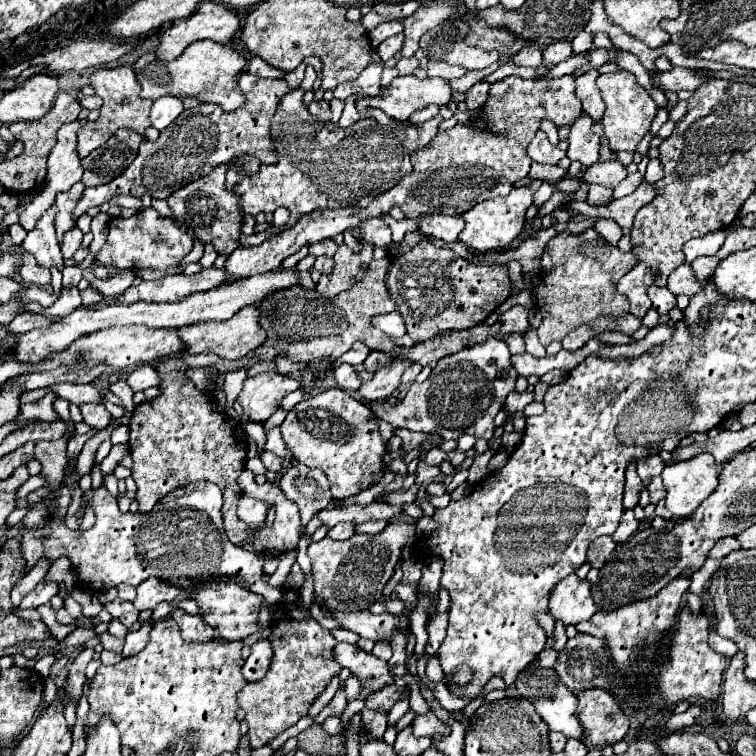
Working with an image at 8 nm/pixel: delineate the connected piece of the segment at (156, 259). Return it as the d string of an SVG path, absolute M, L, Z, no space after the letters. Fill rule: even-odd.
M153 207L139 211L137 215L123 219L113 217L109 221L109 233L103 249L97 253L97 261L103 267L121 267L121 269L169 269L177 267L181 259L193 249L193 237L177 227L173 219L161 217ZM141 265L141 267L137 267Z

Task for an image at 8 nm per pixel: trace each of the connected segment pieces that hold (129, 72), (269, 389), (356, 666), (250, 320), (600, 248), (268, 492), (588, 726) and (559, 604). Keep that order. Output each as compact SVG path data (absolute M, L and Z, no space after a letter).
M119 65L113 69L95 69L89 75L89 85L95 89L95 93L103 99L103 107L101 107L101 115L97 121L89 121L85 123L79 133L77 133L77 153L79 157L85 157L87 153L91 153L93 149L101 147L117 129L127 127L129 131L137 131L143 133L151 123L149 123L149 109L151 109L151 99L141 99L139 91L141 85L137 81L137 75L133 71L133 65Z
M261 373L245 379L245 387L239 393L239 403L247 417L261 423L279 409L279 403L285 395L299 387L299 381L289 375Z
M337 643L335 649L335 661L341 665L341 667L347 667L351 669L353 675L357 675L363 683L363 691L359 695L359 699L353 699L349 701L347 705L347 711L344 711L341 716L342 720L347 722L351 719L351 715L355 711L361 711L363 709L363 701L369 693L373 691L379 691L383 685L391 683L393 677L389 673L389 667L385 661L377 659L373 653L365 653L363 649L359 649L357 645L351 645L351 643Z
M251 305L251 307L243 307L239 313L235 313L227 321L207 321L201 325L189 325L185 329L179 329L179 337L185 341L189 353L211 351L225 359L241 359L253 353L253 349L257 349L257 345L265 341L265 329L261 329L259 317L261 317L261 311Z
M593 227L575 235L563 231L555 235L545 251L553 259L553 269L535 277L535 307L541 313L537 335L543 347L551 341L561 341L565 335L581 325L591 325L599 315L623 317L629 313L629 301L617 293L617 281L637 263L633 253L623 253L609 245Z
M247 469L247 473L241 473L241 489L245 495L265 501L267 505L275 505L275 523L273 527L261 527L253 535L255 551L265 553L269 549L275 549L277 553L285 553L297 547L299 543L299 509L293 501L289 501L283 491L277 485L263 485L259 487L255 483L255 473Z
M587 689L585 693L579 693L577 719L585 729L581 743L587 747L613 745L623 739L629 729L629 721L615 697L605 689Z
M575 573L565 577L553 591L549 599L551 615L563 625L577 625L591 615L595 615L595 603L591 597L591 585L587 579L579 579Z

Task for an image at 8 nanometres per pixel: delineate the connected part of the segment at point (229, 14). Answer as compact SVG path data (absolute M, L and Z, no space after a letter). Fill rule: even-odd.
M205 1L197 7L197 11L187 17L187 19L181 19L179 23L173 23L169 29L165 29L159 37L159 45L155 49L155 55L157 59L163 59L163 61L173 61L177 59L193 41L199 41L199 39L211 39L211 41L217 41L217 43L227 43L231 37L235 37L235 33L239 31L239 17L235 15L233 9L225 7L223 3L213 3L213 1Z

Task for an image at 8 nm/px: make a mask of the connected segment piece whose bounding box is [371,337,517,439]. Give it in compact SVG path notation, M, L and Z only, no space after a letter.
M489 337L489 341L483 345L475 345L439 359L427 381L411 383L403 401L395 405L387 401L373 403L371 409L379 419L389 421L393 427L439 433L443 439L457 439L463 433L491 439L495 429L493 419L501 411L505 397L515 389L515 379L517 373L511 365L511 353L507 345Z

